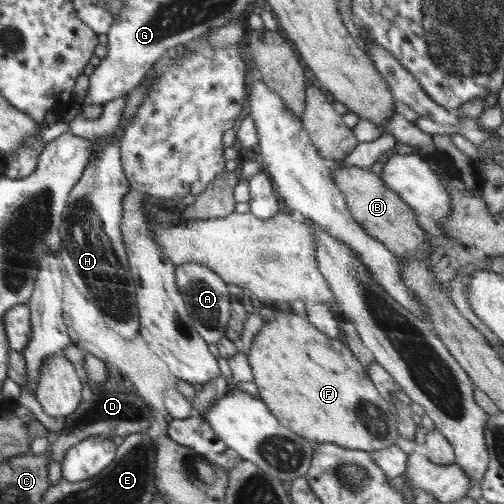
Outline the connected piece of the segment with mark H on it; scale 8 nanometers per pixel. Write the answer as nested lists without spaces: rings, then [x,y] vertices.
[[[126,95],[116,98],[102,106],[103,112],[96,120],[78,118],[69,124],[69,131],[73,135],[90,142],[99,142],[100,150],[71,190],[63,222],[59,227],[59,234],[62,236],[59,254],[63,259],[64,275],[84,294],[88,302],[92,302],[100,310],[106,326],[122,338],[134,338],[140,330],[138,291],[120,231],[123,220],[121,202],[130,189],[120,157],[122,137],[118,132],[127,102]]]

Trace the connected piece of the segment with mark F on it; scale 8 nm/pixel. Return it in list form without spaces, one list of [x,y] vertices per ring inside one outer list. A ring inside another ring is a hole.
[[[280,312],[254,336],[247,358],[260,398],[272,406],[272,414],[285,427],[304,438],[368,452],[394,445],[400,436],[396,432],[398,416],[390,412],[390,404],[380,398],[364,368],[342,342],[334,340],[332,350],[332,338],[308,324],[306,318]],[[290,322],[304,322],[298,326],[302,330],[294,330]]]

